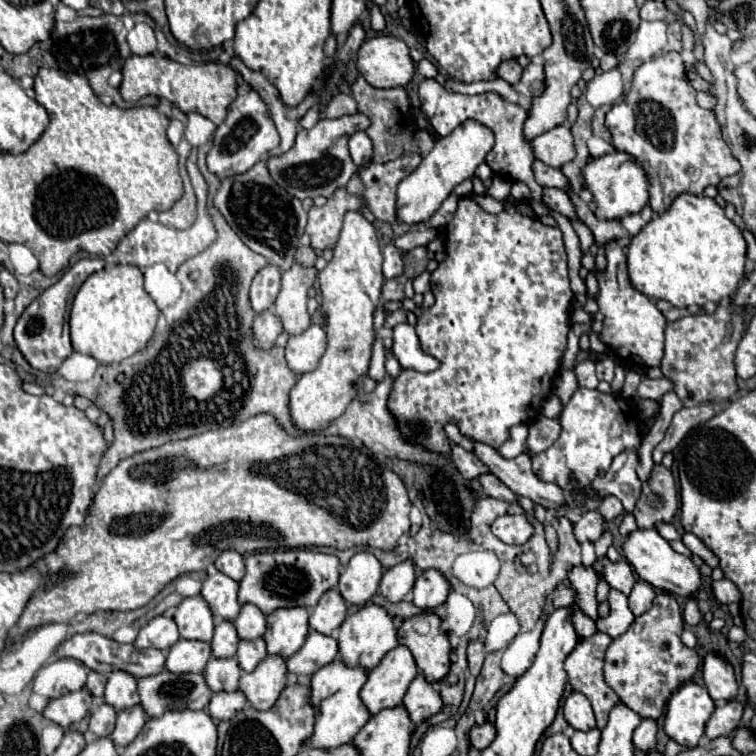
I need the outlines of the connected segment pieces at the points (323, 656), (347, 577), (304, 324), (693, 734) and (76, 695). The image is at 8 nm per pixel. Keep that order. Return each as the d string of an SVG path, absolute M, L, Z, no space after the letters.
M310 630L304 646L288 658L288 672L298 676L308 676L318 668L330 664L338 656L338 640L332 636L322 636Z
M358 552L350 558L348 566L342 568L338 590L346 602L362 606L378 592L382 572L384 568L374 554Z
M292 264L292 268L282 274L282 288L276 296L272 312L282 322L284 332L290 336L302 334L310 326L310 316L306 312L306 292L312 288L316 274L316 268L304 268L300 264Z
M686 682L668 700L664 730L682 746L698 746L714 708L714 700L704 686Z
M82 688L78 692L70 692L50 700L42 714L60 726L70 726L74 722L80 722L90 712L92 702L94 702L94 696L90 696L90 692Z

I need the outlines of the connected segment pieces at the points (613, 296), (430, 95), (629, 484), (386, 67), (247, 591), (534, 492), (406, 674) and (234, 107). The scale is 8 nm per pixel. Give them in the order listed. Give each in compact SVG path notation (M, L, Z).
M610 242L606 246L606 260L608 264L604 270L594 270L596 280L598 280L596 302L600 306L600 312L604 314L600 340L612 350L616 350L618 354L630 352L638 356L642 364L648 368L660 366L660 360L664 356L664 328L668 324L666 318L642 292L638 292L630 284L628 270L626 270L626 254L616 242Z
M424 80L420 84L418 96L422 102L422 110L426 112L434 130L440 136L448 136L464 120L478 120L480 124L490 128L494 132L496 142L494 142L490 154L486 156L486 164L492 168L492 172L496 176L502 176L504 180L510 180L510 182L524 182L532 190L532 196L536 196L536 198L542 196L542 186L534 180L534 174L532 174L534 154L532 154L530 142L524 136L524 122L528 120L528 112L522 106L506 102L496 92L486 92L486 94L476 94L476 96L446 92L444 86L438 84L436 80Z
M626 450L626 452L618 454L614 458L610 470L606 472L606 476L594 478L592 488L596 490L596 494L600 498L604 498L608 494L616 496L624 504L624 510L632 512L634 504L640 496L640 488L642 488L642 482L636 474L636 452Z
M374 36L358 50L358 74L374 88L406 86L414 74L408 46L394 36Z
M280 550L258 552L246 556L246 576L240 580L238 600L240 604L252 602L264 614L286 606L314 608L320 596L338 584L340 562L334 554L322 554L312 550Z
M472 440L472 442L474 442L474 456L478 456L478 460L482 460L482 464L486 464L490 468L490 472L494 476L498 476L518 496L526 496L532 502L542 504L544 508L558 508L562 504L580 504L582 502L582 498L576 492L566 494L556 484L546 484L546 482L538 480L532 474L532 458L530 458L528 450L524 450L520 456L508 460L508 458L500 456L496 448L490 448L476 440Z
M402 644L390 650L368 674L368 682L360 692L370 714L402 704L402 696L406 694L406 688L414 676L418 676L418 666L414 664L410 650Z
M250 90L248 94L238 96L230 104L226 120L214 132L214 144L206 156L206 164L208 164L208 170L212 174L216 174L218 178L244 174L260 158L264 158L268 150L276 148L278 144L280 144L280 136L276 132L276 126L272 122L272 116L270 116L266 104L254 90Z

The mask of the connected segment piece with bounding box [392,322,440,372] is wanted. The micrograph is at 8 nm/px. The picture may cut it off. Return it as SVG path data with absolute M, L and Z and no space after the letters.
M408 322L398 324L394 328L394 348L392 350L402 368L410 368L418 372L432 372L440 366L440 362L434 356L422 350L414 326Z

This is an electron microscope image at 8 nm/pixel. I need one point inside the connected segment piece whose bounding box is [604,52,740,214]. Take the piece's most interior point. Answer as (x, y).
(659, 123)

